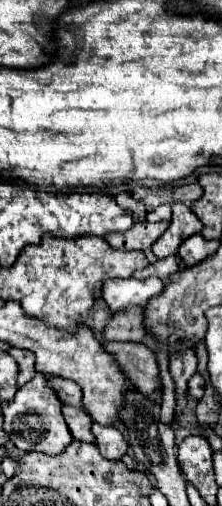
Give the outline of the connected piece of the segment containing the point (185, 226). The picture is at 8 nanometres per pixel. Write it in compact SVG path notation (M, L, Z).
M173 203L171 209L173 209L171 225L169 225L169 229L153 245L153 253L155 253L157 259L167 257L171 253L177 253L179 245L187 237L197 235L203 229L201 223L199 223L199 219L197 219L197 215L189 209L189 205L185 205L185 203Z

